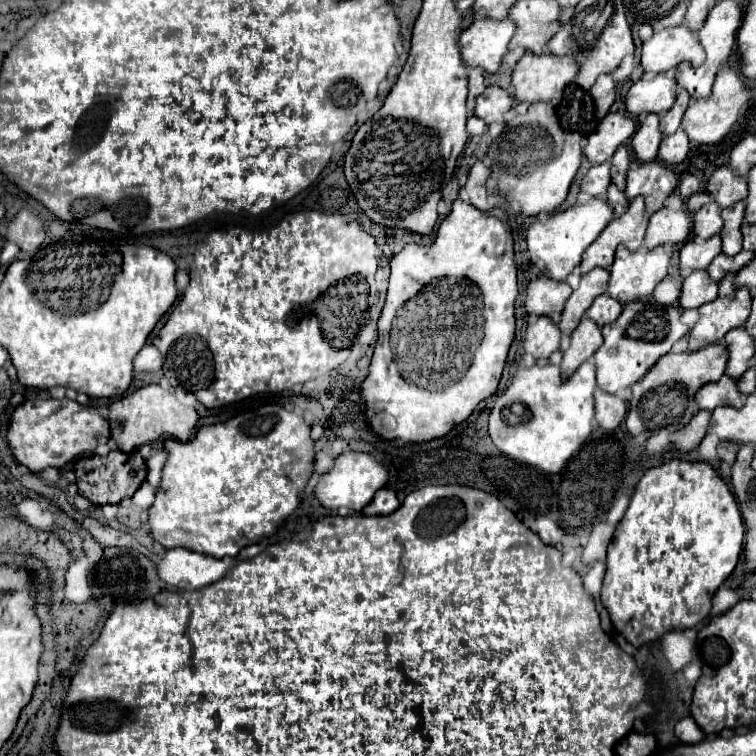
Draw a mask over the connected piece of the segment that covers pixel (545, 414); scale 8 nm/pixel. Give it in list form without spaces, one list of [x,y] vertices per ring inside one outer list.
[[[585,361],[571,377],[569,381],[561,381],[559,367],[545,363],[545,365],[533,365],[533,367],[519,367],[511,385],[507,391],[495,401],[495,407],[491,409],[489,415],[489,435],[497,449],[505,453],[507,457],[527,463],[531,467],[537,467],[545,473],[559,473],[564,469],[570,459],[577,455],[583,447],[583,441],[591,435],[591,425],[595,417],[595,401],[593,401],[593,391],[595,391],[595,365],[593,361]]]

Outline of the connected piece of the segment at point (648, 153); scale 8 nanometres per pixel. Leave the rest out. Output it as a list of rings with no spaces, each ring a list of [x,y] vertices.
[[[647,115],[641,123],[639,123],[639,129],[637,133],[633,135],[631,139],[631,149],[635,153],[635,157],[641,161],[641,163],[647,163],[647,161],[655,161],[657,159],[657,149],[659,149],[659,143],[661,143],[663,135],[659,131],[659,115]]]

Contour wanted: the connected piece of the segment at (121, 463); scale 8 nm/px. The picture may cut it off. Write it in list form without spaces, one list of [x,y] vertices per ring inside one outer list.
[[[119,449],[111,451],[107,457],[89,455],[75,463],[75,483],[79,489],[79,495],[89,499],[93,505],[107,505],[107,503],[119,503],[125,497],[131,497],[139,485],[147,477],[147,465],[139,451],[123,453]]]

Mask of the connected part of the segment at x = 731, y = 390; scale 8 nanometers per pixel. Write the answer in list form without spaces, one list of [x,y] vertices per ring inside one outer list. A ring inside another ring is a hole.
[[[723,375],[723,379],[715,383],[703,385],[695,395],[697,407],[705,411],[713,411],[715,407],[743,407],[743,395],[737,391],[737,381]]]

